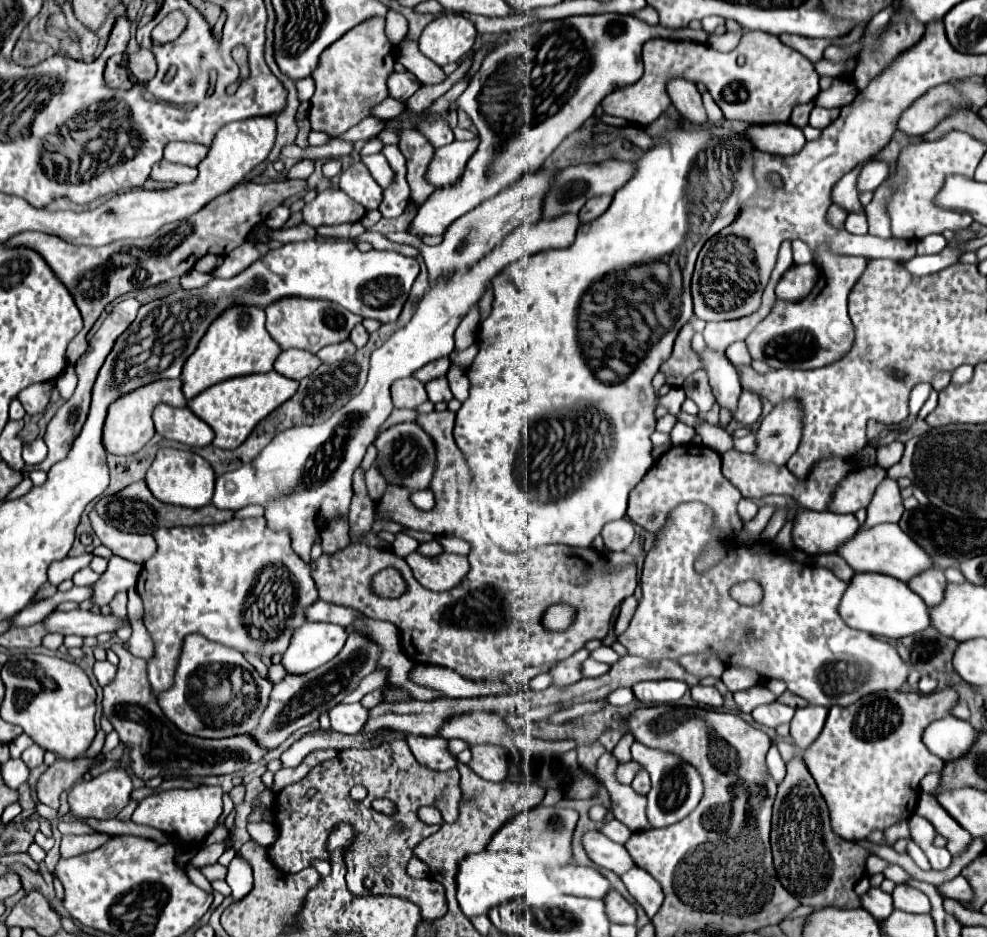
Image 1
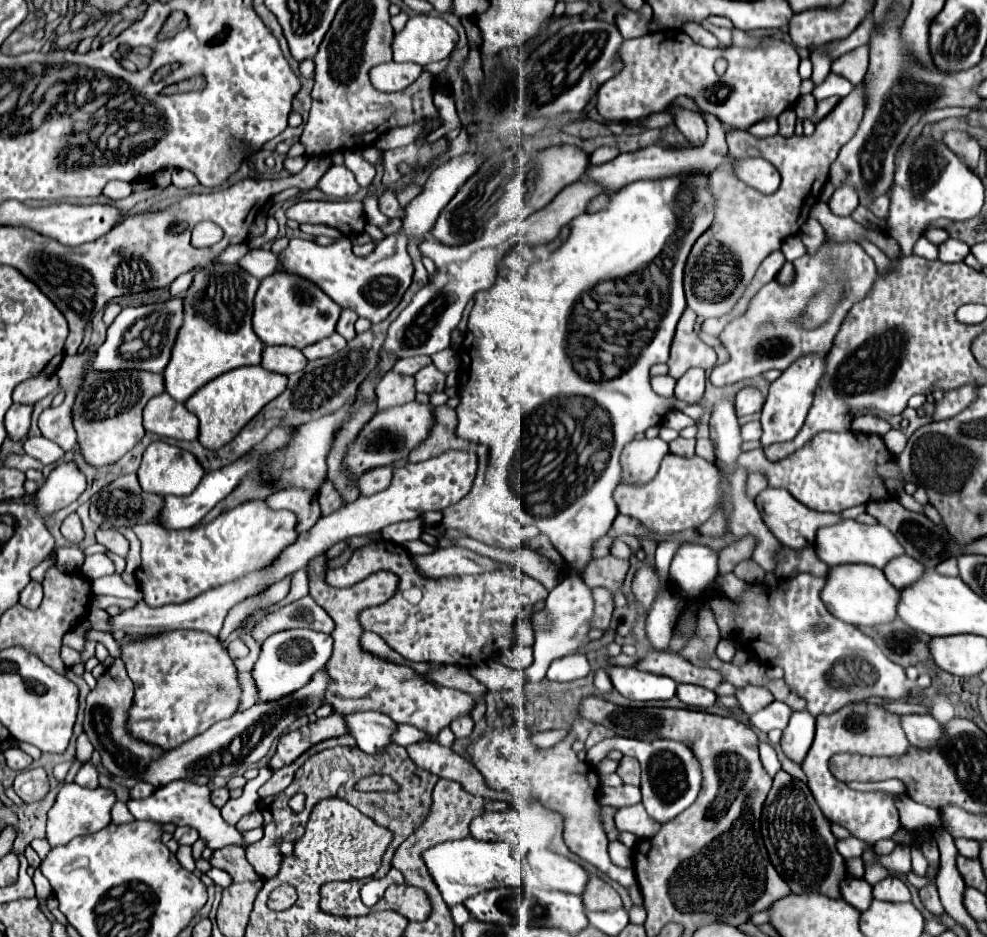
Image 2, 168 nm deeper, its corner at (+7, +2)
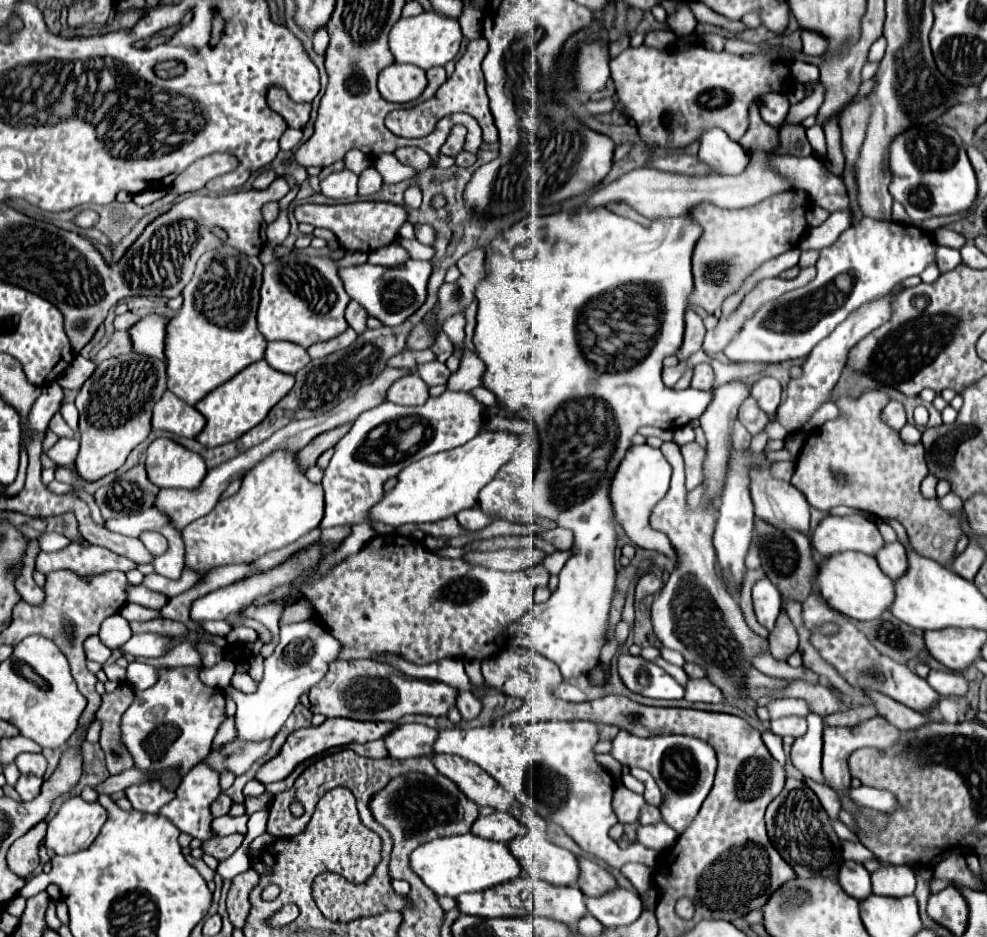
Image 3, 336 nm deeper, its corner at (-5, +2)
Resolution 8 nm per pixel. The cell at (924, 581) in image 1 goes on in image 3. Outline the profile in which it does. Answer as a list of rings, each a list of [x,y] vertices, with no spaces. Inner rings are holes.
[[[891,542],[885,544],[885,548],[879,550],[879,556],[875,556],[879,562],[879,568],[891,578],[891,580],[899,580],[907,568],[909,568],[909,560],[907,560],[907,552],[905,546],[901,542]]]

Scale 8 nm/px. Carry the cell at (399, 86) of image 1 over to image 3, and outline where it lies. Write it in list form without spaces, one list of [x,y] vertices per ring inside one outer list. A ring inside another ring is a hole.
[[[391,64],[379,74],[379,92],[389,102],[409,102],[421,96],[427,86],[425,70],[413,64]]]

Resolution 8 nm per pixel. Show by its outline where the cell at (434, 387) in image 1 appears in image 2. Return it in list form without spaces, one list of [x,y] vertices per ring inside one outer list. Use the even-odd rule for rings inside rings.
[[[429,364],[427,368],[421,368],[415,374],[415,380],[417,380],[417,390],[419,392],[433,394],[435,390],[443,390],[445,388],[445,374],[441,370],[437,370],[433,364]]]

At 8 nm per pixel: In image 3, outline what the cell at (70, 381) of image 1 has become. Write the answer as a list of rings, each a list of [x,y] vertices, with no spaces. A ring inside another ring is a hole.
[[[73,402],[63,404],[59,412],[61,412],[61,416],[65,418],[65,422],[67,422],[71,428],[77,428],[77,408],[75,408]]]

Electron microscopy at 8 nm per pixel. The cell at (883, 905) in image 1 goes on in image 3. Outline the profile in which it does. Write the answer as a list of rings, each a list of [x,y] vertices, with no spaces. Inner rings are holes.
[[[845,862],[841,872],[839,872],[839,884],[841,888],[857,898],[857,900],[867,900],[873,890],[871,890],[871,874],[865,870],[863,864],[857,862]]]

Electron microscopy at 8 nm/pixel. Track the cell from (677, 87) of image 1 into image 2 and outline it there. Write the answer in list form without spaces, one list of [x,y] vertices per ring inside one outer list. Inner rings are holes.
[[[673,108],[671,112],[675,114],[675,124],[679,132],[687,138],[687,142],[693,146],[703,146],[703,142],[707,140],[707,126],[703,118],[685,108]]]

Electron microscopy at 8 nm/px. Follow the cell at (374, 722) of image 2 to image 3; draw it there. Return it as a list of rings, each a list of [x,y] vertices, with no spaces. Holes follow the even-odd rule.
[[[397,724],[385,738],[385,748],[391,758],[405,760],[415,756],[429,756],[433,752],[433,742],[437,730],[425,724]]]

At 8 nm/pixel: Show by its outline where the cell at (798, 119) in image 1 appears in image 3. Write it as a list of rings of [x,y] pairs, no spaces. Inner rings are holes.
[[[785,124],[779,130],[781,150],[779,154],[793,154],[793,156],[811,156],[811,144],[807,142],[805,128],[801,124]]]

